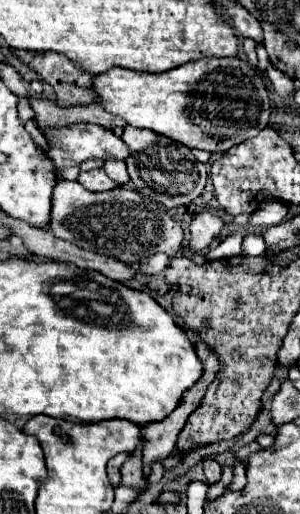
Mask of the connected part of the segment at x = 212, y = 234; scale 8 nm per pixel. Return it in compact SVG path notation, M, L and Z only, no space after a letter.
M201 210L193 214L191 220L191 250L193 252L203 252L209 248L209 244L219 238L223 228L223 218L215 210Z

